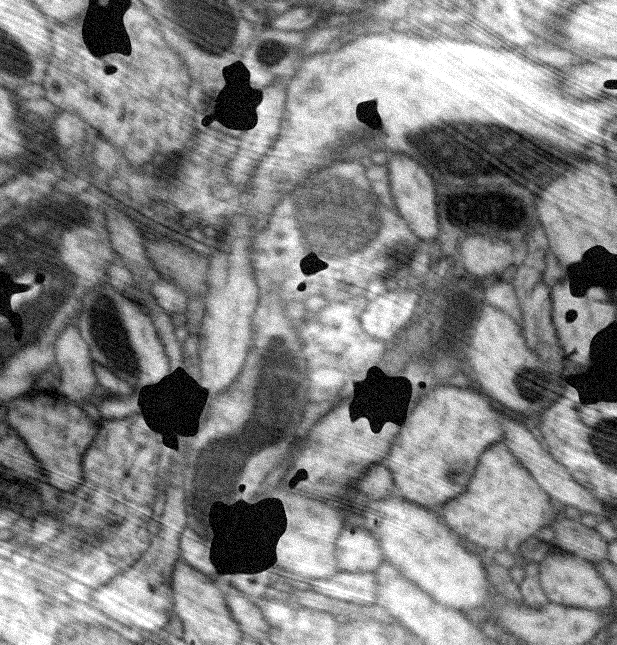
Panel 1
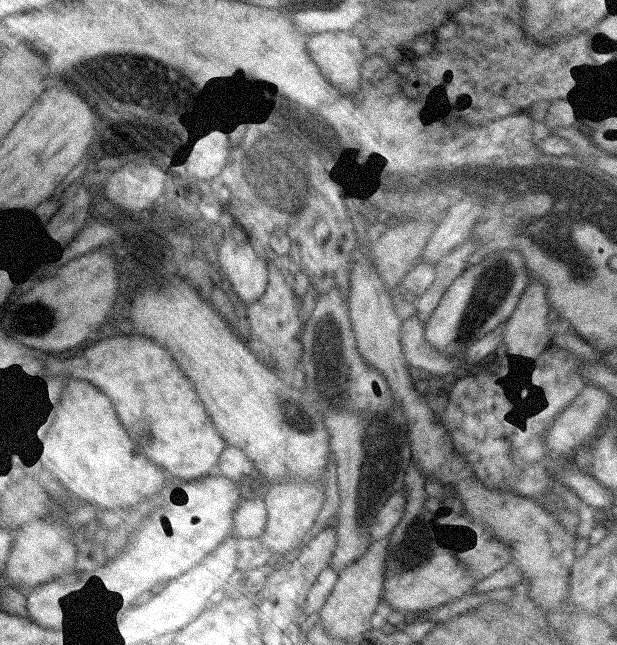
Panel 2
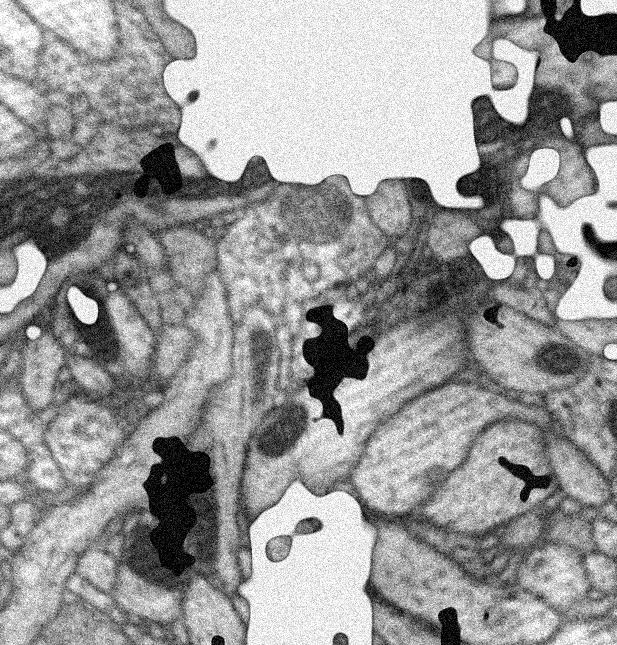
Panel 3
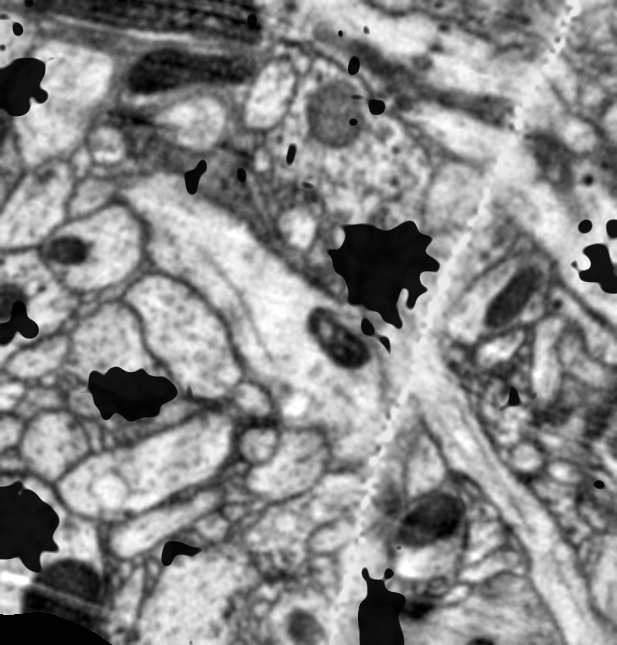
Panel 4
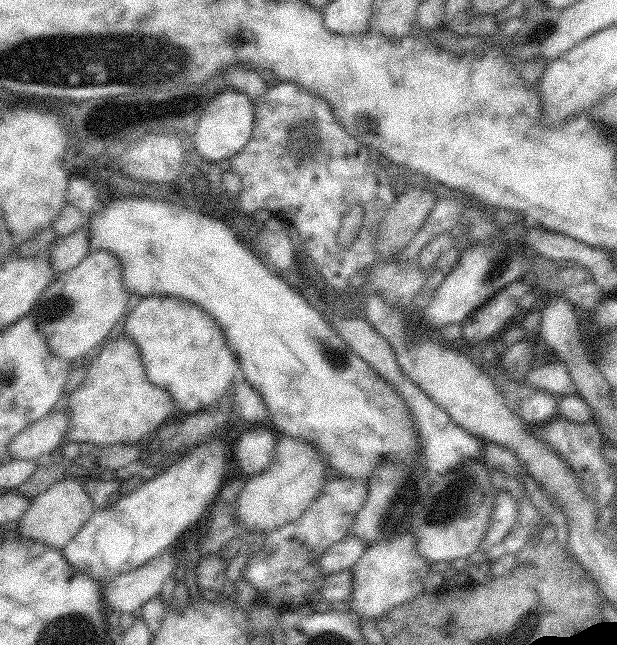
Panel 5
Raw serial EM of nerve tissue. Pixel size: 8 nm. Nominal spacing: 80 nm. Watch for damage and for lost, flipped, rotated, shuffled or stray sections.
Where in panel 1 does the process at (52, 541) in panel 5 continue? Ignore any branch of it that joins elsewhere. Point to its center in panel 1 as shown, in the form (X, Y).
(566, 579)

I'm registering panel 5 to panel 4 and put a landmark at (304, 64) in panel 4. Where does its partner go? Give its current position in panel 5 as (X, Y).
(264, 93)

